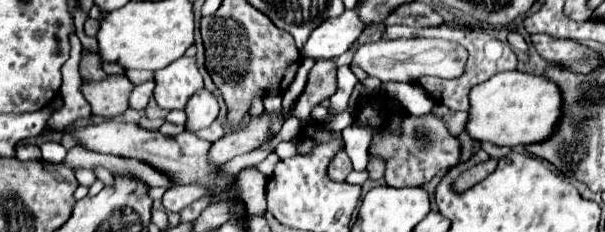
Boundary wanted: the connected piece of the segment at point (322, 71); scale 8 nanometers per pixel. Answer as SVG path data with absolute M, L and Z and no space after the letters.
M316 59L314 67L310 69L308 83L302 91L302 95L296 99L290 111L284 107L280 109L280 117L296 117L296 119L308 119L310 111L322 103L324 99L332 97L336 91L336 63L334 59Z

